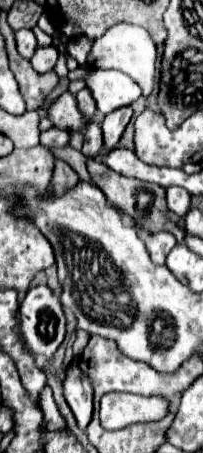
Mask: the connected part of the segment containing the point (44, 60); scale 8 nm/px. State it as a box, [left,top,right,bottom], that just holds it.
[30,45,58,73]

